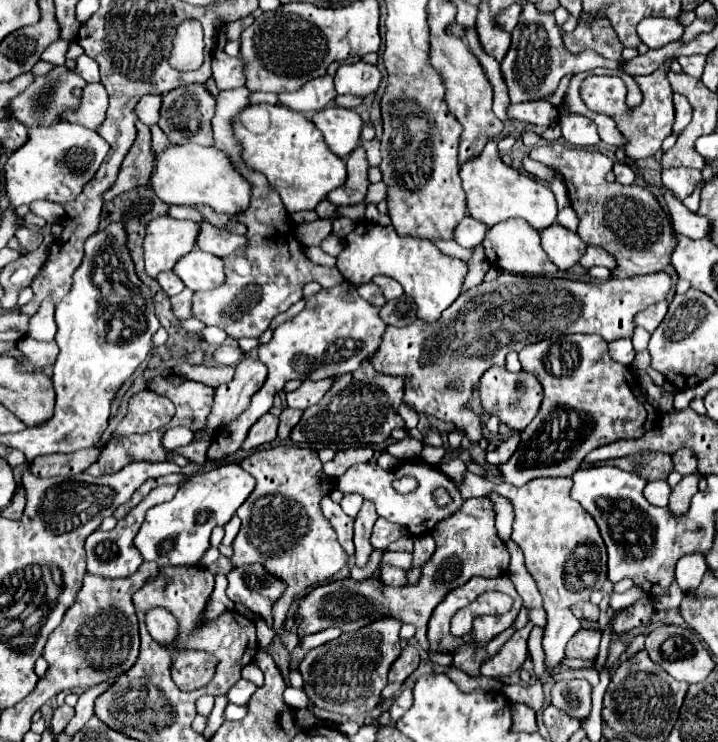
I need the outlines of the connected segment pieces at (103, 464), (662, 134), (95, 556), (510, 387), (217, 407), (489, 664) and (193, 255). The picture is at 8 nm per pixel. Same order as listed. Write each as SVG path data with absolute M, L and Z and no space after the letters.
M164 430L148 432L148 434L132 434L132 436L112 436L112 440L106 442L104 450L100 452L100 458L86 470L92 476L102 476L110 472L122 470L126 464L136 460L148 460L148 462L164 462L166 454L160 446Z
M670 58L664 66L660 66L660 70L648 74L648 76L636 76L634 80L638 82L642 94L644 94L644 100L638 108L634 110L606 110L606 104L604 102L588 102L588 108L590 110L596 110L596 112L604 112L608 116L612 116L616 122L618 122L618 128L620 132L628 138L628 144L626 144L626 156L630 160L638 160L638 158L648 158L652 154L656 154L664 142L666 136L672 134L672 122L674 122L674 106L672 106L672 86L668 82L668 72L670 72L670 64L674 62L676 58Z
M158 486L154 488L136 508L132 508L122 520L118 520L116 528L110 532L96 530L92 536L86 538L86 558L88 558L88 572L104 578L126 578L138 570L138 566L144 562L140 558L140 552L134 548L134 536L140 530L144 522L144 514L148 508L154 506L154 498L172 498L176 494L178 486Z
M492 366L484 372L478 384L478 394L484 410L498 416L502 424L510 426L516 432L524 430L534 420L542 402L542 386L530 372L520 370L514 374L514 372L508 372L504 366Z
M244 356L236 364L234 378L216 390L212 414L208 416L208 424L204 430L214 432L218 430L218 426L226 426L230 420L240 416L254 392L260 390L260 386L264 384L266 374L268 370L258 358Z
M528 622L524 628L516 630L514 636L504 644L504 648L500 650L500 654L488 658L482 666L482 674L490 676L490 678L500 678L500 676L510 676L516 670L522 668L524 660L528 658L528 648L526 648L526 640L528 634L532 630L532 622Z
M194 248L192 252L184 254L180 262L176 262L174 274L184 282L186 288L194 292L212 290L224 280L224 262L214 254Z

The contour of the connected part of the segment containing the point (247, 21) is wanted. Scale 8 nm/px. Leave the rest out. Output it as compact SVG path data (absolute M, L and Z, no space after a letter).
M252 16L242 18L242 20L236 20L236 22L230 22L230 24L226 26L226 30L228 30L228 40L238 40L238 38L240 38L240 34L244 32L244 28L246 28L246 26L250 26L252 22L254 22L254 18L252 18Z

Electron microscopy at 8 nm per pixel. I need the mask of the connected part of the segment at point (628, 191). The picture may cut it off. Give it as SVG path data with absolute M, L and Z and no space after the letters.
M540 142L530 150L528 156L562 172L570 204L580 218L578 236L586 244L600 244L616 256L618 268L614 270L614 274L618 278L652 274L668 266L670 254L676 246L668 216L664 214L652 192L648 192L646 188L606 182L606 170L614 166L612 158L584 148L570 148L560 142Z

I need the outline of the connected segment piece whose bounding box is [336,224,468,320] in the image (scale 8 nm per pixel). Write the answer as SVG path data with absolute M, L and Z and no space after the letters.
M379 224L354 228L354 232L346 236L344 252L338 256L336 268L352 284L370 282L378 274L396 280L404 288L404 292L418 304L418 316L426 320L436 320L440 312L458 298L468 272L466 262L440 252L434 242L400 238L391 225Z

